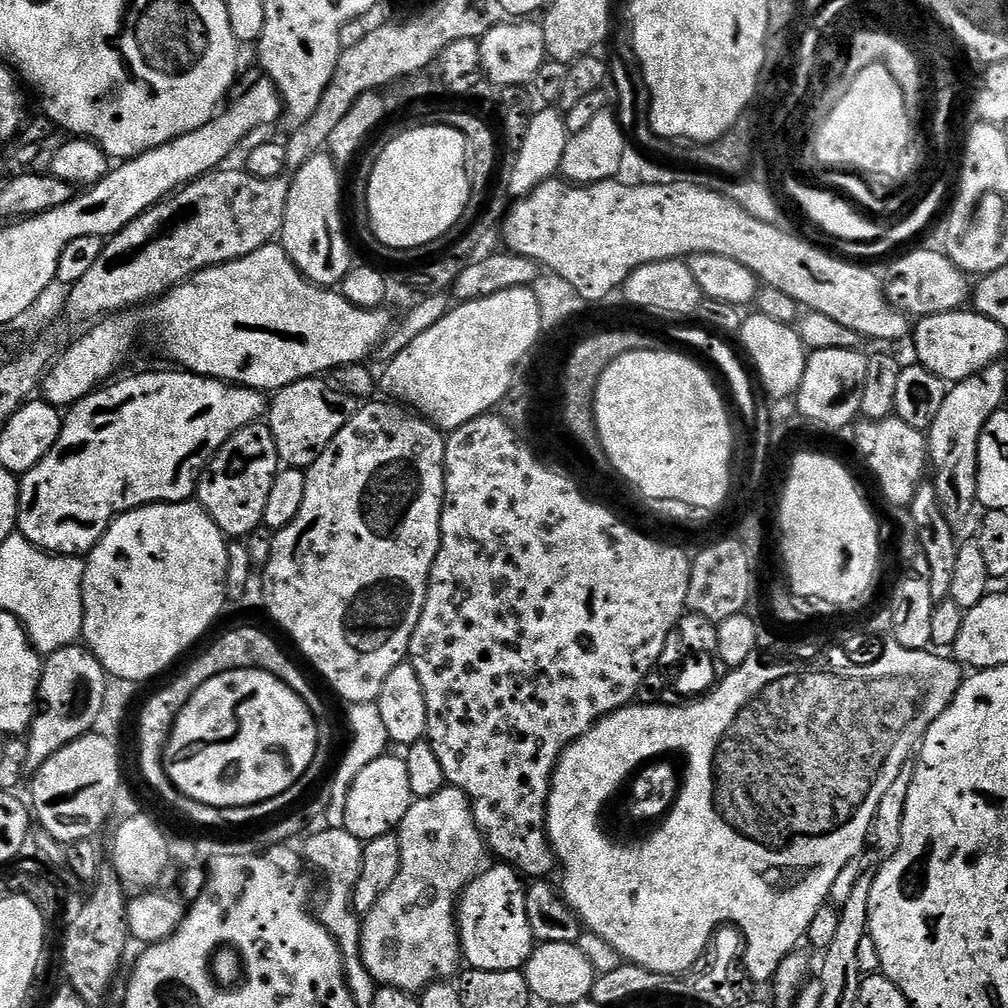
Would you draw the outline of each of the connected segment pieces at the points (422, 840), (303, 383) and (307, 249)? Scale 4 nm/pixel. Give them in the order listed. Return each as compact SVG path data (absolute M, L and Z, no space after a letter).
M451 786L430 798L413 799L398 835L402 846L398 878L390 882L390 890L372 909L363 913L360 956L377 985L419 994L431 984L455 977L461 967L460 893L481 871L486 845L476 829L468 795Z
M324 378L299 380L279 389L267 405L266 423L272 431L281 465L307 470L320 457L322 450L330 446L334 434L346 426L357 407L357 401L353 397L339 392Z
M328 154L310 158L295 169L288 185L284 225L278 237L297 271L319 288L335 289L352 271L354 261L340 221L340 176L338 165Z

